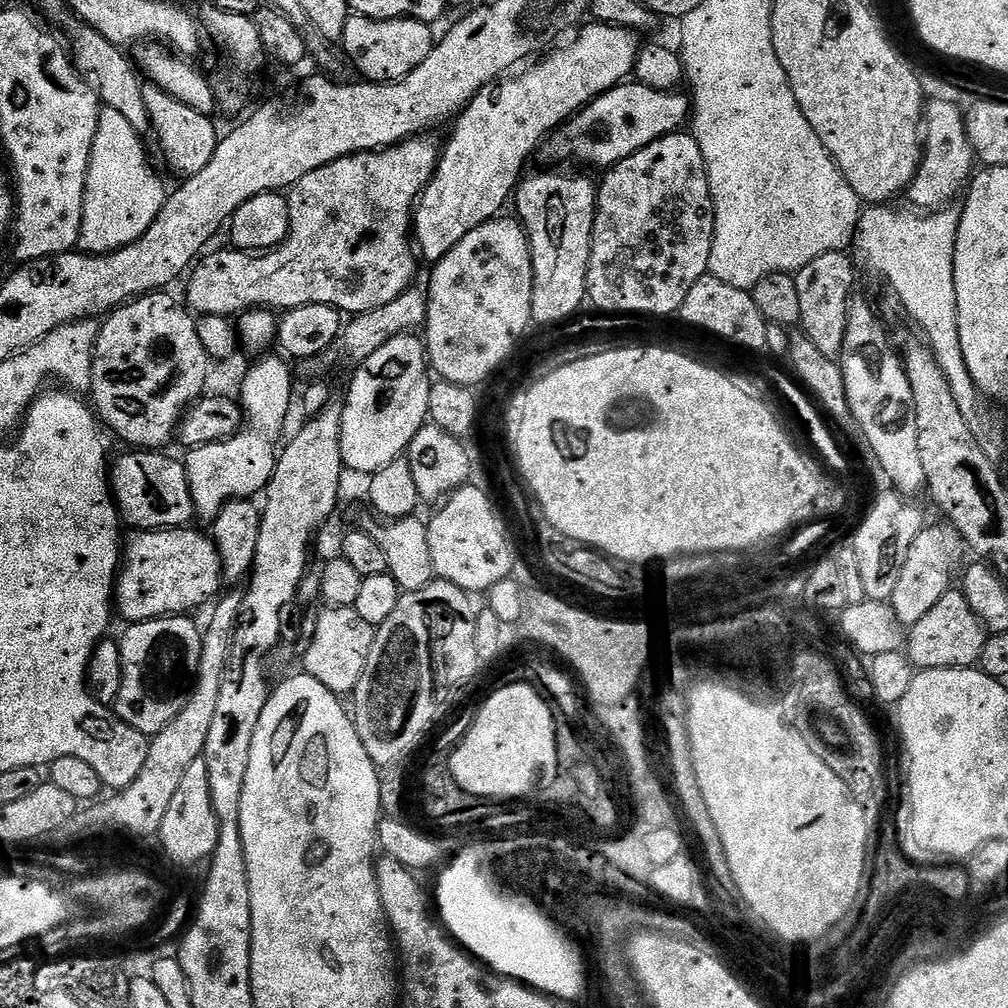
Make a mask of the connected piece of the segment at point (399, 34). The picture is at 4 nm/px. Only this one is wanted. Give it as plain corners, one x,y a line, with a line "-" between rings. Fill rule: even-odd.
349,15
342,39
342,52
352,59
363,79
377,84
389,84
410,74
430,54
434,43
433,29
421,20
401,18
398,20
371,20
368,16

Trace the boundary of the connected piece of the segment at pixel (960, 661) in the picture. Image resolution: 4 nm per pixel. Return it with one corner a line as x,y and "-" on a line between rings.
949,590
934,602
922,622
911,625
906,636
906,655
917,670
974,668
979,665
982,646
986,646
988,637
989,633
985,632
978,614
970,610
970,602
966,602
963,592

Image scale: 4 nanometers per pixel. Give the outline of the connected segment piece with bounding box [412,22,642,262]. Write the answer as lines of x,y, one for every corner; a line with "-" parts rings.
585,23
565,48
556,46
547,54
541,55
535,61
537,64
526,69
521,76
513,75
482,89
465,106
464,111
455,117
451,125
452,137
449,138
448,145
443,145
440,160
436,164
436,173
420,193
414,209
414,244
423,259
425,256
428,262
441,260
443,256
450,254
450,250
454,250
454,246
458,246
458,242
462,242
462,238
466,238
466,234
470,234
470,230
478,230
478,226
488,220
497,219
503,213
500,211
503,210
504,203
513,199
522,179
520,171
531,158
532,151
535,148
537,151
545,138
551,136
561,124
572,119
591,100
617,88
635,73
636,59
642,47
641,37
630,28
591,23

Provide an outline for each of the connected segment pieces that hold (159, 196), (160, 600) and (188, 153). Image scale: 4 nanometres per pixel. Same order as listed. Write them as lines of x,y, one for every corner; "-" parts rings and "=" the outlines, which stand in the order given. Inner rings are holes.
101,111
98,130
94,138
94,146
88,163
86,174
86,190
84,191
84,209
82,210
82,230
80,231
80,244
83,251
88,254
103,254
116,252
125,248
127,244
134,243
148,233
148,227
158,218
166,199
164,184
152,173
148,165
148,156
144,153
145,141
126,122
126,118
117,112
=
189,526
140,530
129,544
127,541
114,589
115,611
119,615
121,612
125,621
139,622
156,620
159,616
192,614
195,608
202,607
221,591
222,573
216,544
211,535
204,533
203,536
194,529
=
148,82
142,90
142,98
146,98
146,110
150,110
152,132
160,143
160,152
164,160
180,175
187,178
198,174
205,166
210,166
210,158
214,158
214,150
218,143
216,136
216,120
206,114
198,114
198,110
190,110
186,102
178,102
178,98
170,98
166,90

